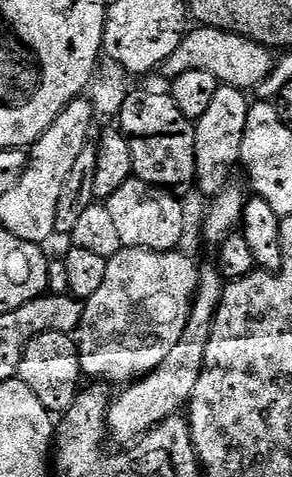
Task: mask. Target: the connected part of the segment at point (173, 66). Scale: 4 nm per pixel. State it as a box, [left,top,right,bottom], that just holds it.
[162,25,274,92]

